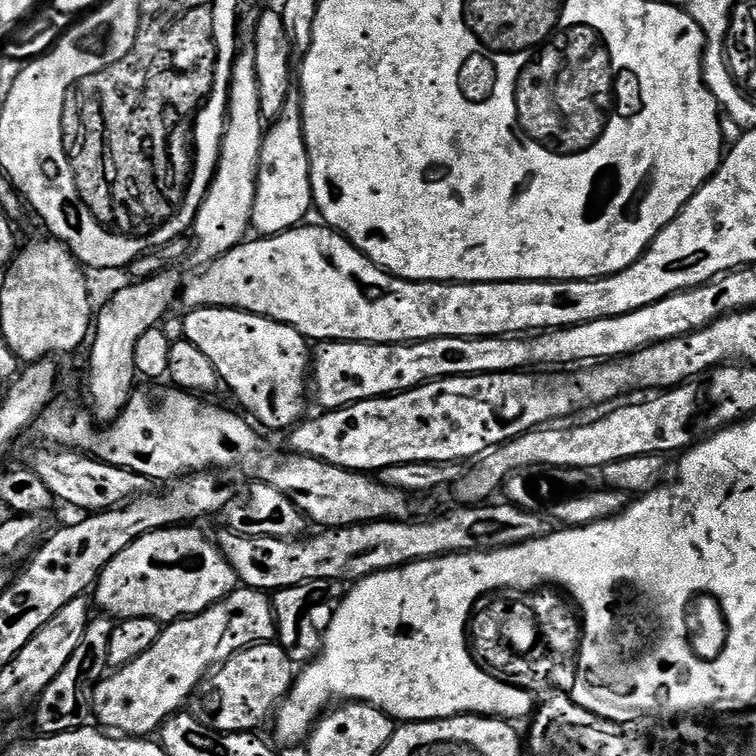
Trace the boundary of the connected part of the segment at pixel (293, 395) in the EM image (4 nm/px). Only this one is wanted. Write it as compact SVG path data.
M194 308L183 319L184 339L194 342L194 346L214 362L214 370L218 370L223 387L228 387L236 395L237 402L245 408L243 411L257 425L291 430L305 419L304 384L306 388L310 376L310 344L298 329L268 320L265 316L240 312L237 308Z

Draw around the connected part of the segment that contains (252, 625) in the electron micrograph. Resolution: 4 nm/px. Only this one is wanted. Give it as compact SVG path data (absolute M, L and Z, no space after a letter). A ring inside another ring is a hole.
M237 587L225 600L219 600L214 606L202 610L202 614L183 616L160 629L158 642L146 650L146 654L138 654L134 662L115 669L105 675L92 691L91 715L96 716L95 723L101 729L124 738L148 738L159 733L168 717L176 715L191 701L193 692L217 666L224 664L243 648L261 642L276 640L276 615L272 613L272 601L269 593L259 592L253 588Z

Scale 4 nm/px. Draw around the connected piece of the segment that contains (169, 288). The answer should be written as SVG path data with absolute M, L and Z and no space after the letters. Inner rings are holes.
M169 270L152 276L149 280L128 282L104 304L104 309L94 316L94 335L88 352L88 396L92 399L90 411L101 425L107 426L122 414L126 402L137 387L136 351L138 338L146 330L157 327L169 315L174 296L181 291L182 276ZM92 344L92 349L91 348ZM101 420L101 421L100 421Z

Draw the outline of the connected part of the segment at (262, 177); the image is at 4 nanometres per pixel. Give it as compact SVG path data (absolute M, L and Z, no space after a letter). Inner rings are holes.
M293 90L286 98L286 104L282 106L280 115L267 125L264 133L256 171L251 231L265 237L276 236L291 228L301 227L309 219L308 211L311 213L313 208L312 179L304 141L302 97L299 91Z

